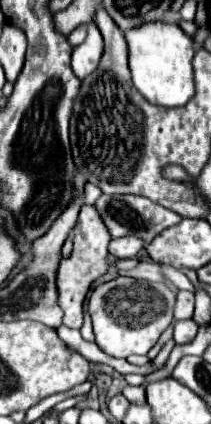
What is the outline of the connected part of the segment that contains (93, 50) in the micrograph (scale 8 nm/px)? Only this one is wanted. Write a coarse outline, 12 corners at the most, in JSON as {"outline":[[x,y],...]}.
{"outline":[[92,21],[84,43],[72,51],[72,71],[78,79],[96,69],[102,35]]}

